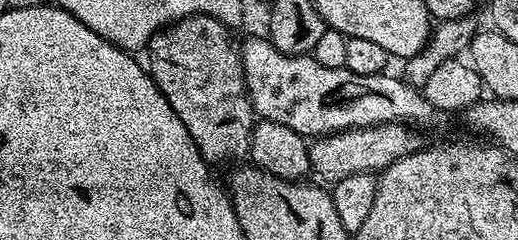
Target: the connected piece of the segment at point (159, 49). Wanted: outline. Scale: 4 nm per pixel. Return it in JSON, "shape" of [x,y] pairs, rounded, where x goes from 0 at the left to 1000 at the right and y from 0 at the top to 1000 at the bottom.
{"shape":[[[365,67],[303,133],[286,188],[292,325],[407,692],[459,667],[473,633],[477,646],[490,575],[494,471],[475,367],[467,221],[444,150],[446,121],[417,75]]]}

